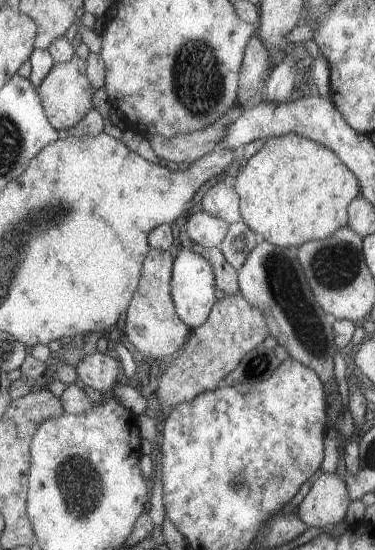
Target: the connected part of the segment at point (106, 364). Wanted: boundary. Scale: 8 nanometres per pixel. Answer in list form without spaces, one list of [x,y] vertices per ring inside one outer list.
[[[100,352],[79,359],[74,370],[85,385],[101,394],[107,393],[117,383],[117,363],[113,358]]]

